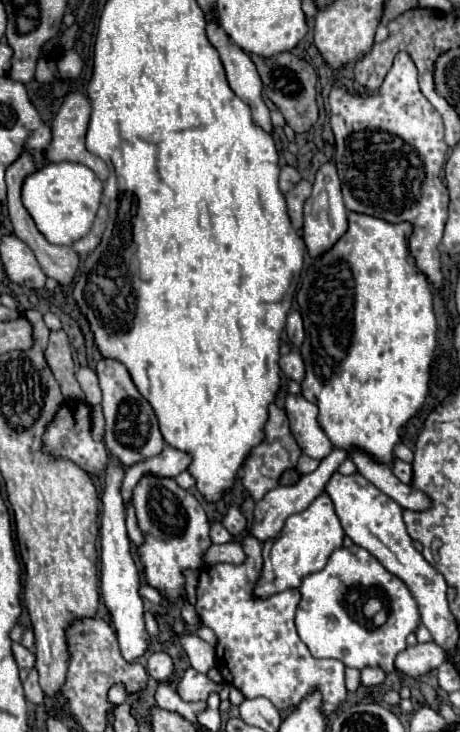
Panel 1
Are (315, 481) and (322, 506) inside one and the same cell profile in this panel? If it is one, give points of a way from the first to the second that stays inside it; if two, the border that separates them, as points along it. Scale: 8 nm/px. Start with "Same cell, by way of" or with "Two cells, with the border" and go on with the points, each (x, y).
Two cells, with the border (263, 543), (266, 540), (275, 538), (280, 533), (288, 516), (306, 510), (325, 491)

